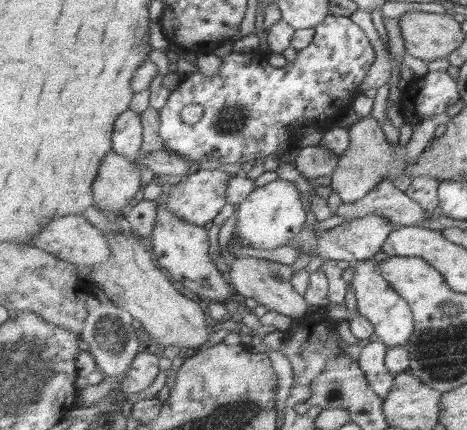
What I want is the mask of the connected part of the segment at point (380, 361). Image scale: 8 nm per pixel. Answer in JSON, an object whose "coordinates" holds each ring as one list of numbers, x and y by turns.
{"coordinates":[[375,338,363,343,355,351,371,389,382,399,390,394,395,383,395,375,385,363,387,348,384,341]]}

